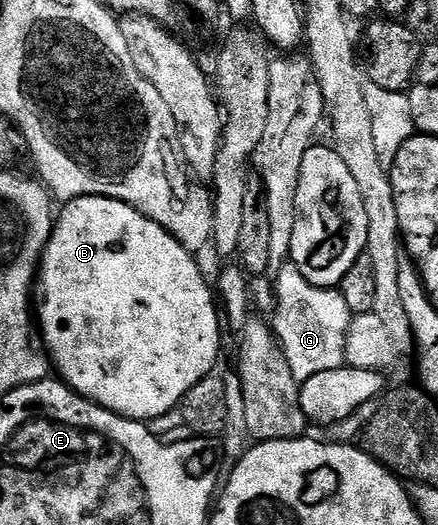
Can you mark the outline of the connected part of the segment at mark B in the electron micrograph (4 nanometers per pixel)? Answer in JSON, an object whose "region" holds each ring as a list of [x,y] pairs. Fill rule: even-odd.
{"region":[[[75,197],[61,209],[40,259],[34,286],[38,333],[55,372],[60,372],[59,380],[79,397],[132,421],[147,423],[166,415],[181,404],[195,384],[215,370],[216,357],[212,353],[218,352],[220,345],[204,341],[220,333],[213,290],[208,290],[200,278],[189,249],[134,207],[113,197]],[[188,305],[192,305],[196,325],[188,322]]]}

